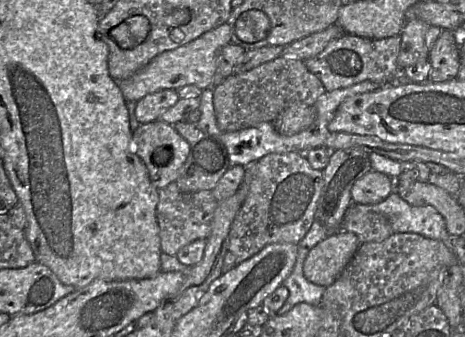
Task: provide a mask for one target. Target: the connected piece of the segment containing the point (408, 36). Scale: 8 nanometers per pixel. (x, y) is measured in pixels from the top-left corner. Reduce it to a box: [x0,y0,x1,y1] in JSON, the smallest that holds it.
[397,20,430,70]

